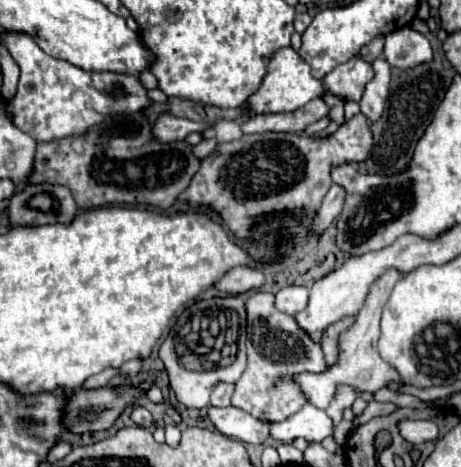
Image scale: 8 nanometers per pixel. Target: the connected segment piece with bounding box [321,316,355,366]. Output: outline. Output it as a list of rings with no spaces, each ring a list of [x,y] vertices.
[[[351,316],[341,318],[339,322],[335,322],[333,326],[329,326],[329,328],[325,330],[325,334],[323,334],[323,338],[321,338],[321,346],[323,346],[325,360],[327,360],[329,366],[337,364],[337,356],[341,354],[341,350],[339,350],[339,336],[341,336],[341,332],[345,332],[345,330],[349,330],[349,328],[353,326],[353,320],[355,320],[355,318],[351,318]]]

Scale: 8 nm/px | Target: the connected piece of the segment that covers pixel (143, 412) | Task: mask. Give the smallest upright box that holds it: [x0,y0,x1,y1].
[131,406,155,428]

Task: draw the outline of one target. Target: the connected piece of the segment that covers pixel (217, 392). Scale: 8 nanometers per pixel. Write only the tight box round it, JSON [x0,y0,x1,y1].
[211,384,233,408]

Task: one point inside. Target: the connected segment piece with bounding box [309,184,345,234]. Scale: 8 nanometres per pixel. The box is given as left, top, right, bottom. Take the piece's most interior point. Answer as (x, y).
(333, 202)

